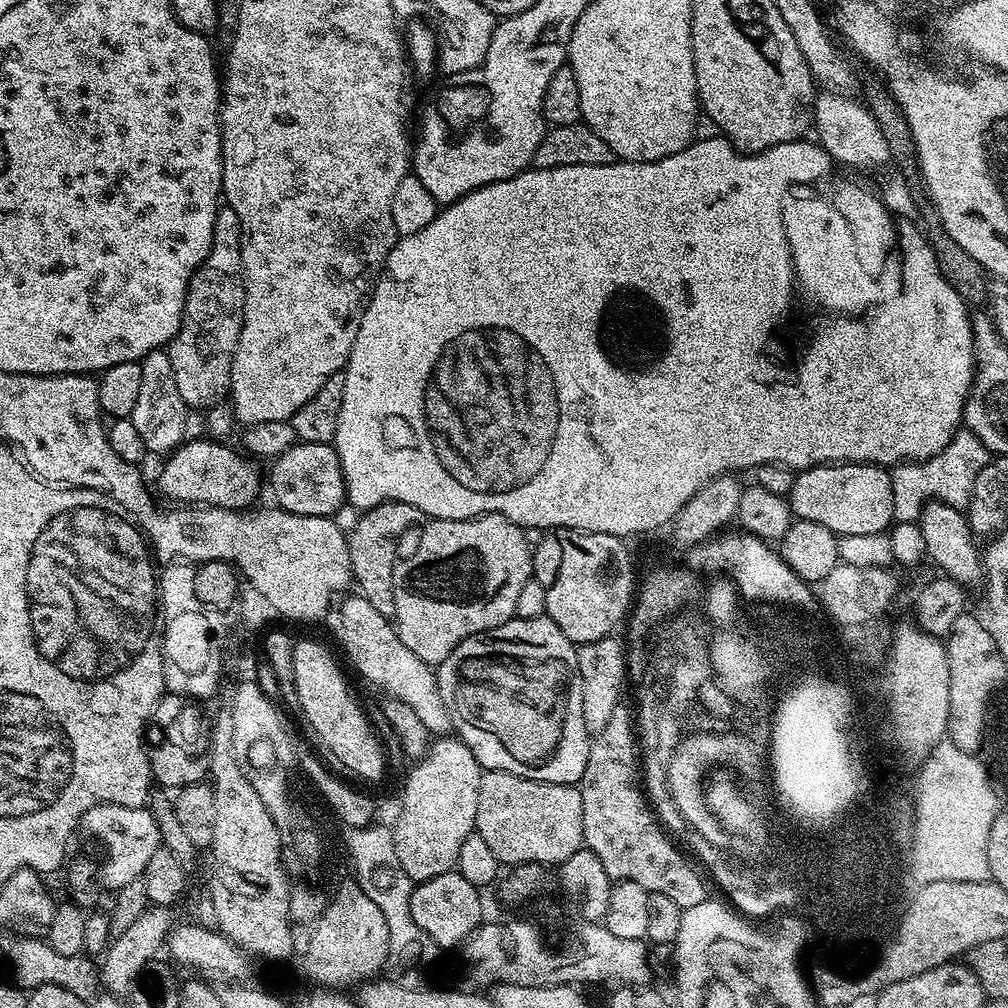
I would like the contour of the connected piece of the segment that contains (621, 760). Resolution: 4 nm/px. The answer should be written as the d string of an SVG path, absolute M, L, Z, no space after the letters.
M621 702L614 714L610 714L606 727L595 733L591 741L586 770L578 785L582 794L584 847L598 854L606 874L613 882L638 882L638 886L650 894L666 894L666 898L678 902L682 909L698 906L698 902L709 899L710 884L705 873L665 831L645 795L633 709L628 709L627 703Z

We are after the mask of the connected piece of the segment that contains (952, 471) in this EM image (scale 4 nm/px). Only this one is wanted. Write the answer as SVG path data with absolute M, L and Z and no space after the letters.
M957 430L952 440L936 456L919 462L905 462L891 469L892 489L894 490L894 514L900 522L916 522L926 505L941 500L955 508L964 510L972 502L974 478L982 474L988 465L990 453L980 439L967 430Z

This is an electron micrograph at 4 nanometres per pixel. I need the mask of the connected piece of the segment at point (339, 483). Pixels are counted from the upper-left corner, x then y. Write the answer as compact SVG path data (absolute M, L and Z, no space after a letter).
M297 442L290 446L281 456L271 461L272 469L266 472L266 484L272 487L272 496L275 507L284 509L290 514L316 515L335 517L339 508L346 503L344 491L344 475L342 474L342 462L338 458L335 447L332 444L305 444Z

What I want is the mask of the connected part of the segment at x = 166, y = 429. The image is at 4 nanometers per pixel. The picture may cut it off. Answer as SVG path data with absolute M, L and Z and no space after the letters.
M167 351L152 352L139 363L142 366L142 387L138 390L138 402L134 405L130 419L138 429L138 434L141 435L149 453L171 453L185 443L186 418L190 409L182 394L178 394L174 366L170 366Z

